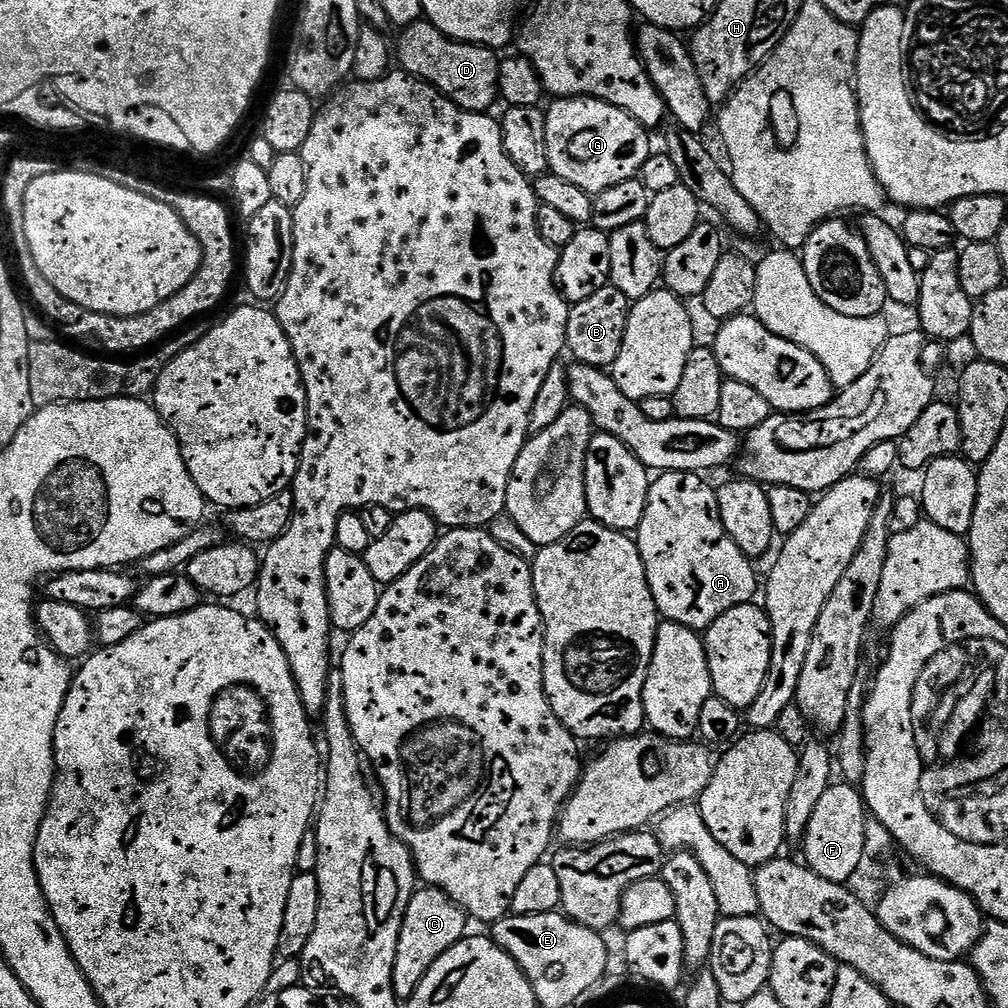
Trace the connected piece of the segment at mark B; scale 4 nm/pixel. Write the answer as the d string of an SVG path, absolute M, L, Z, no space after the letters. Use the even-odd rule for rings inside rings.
M606 287L590 294L590 298L571 305L568 309L566 322L566 338L564 343L567 351L572 351L572 360L578 364L595 368L611 369L612 363L622 350L622 338L626 338L626 322L630 311L630 302L622 290Z

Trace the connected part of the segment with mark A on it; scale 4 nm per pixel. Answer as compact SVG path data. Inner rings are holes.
M661 472L649 483L646 510L634 539L646 570L648 585L656 603L656 611L665 621L681 624L703 633L726 610L753 603L758 596L756 568L745 552L738 550L734 538L722 526L716 488L708 485L703 475L694 472Z

